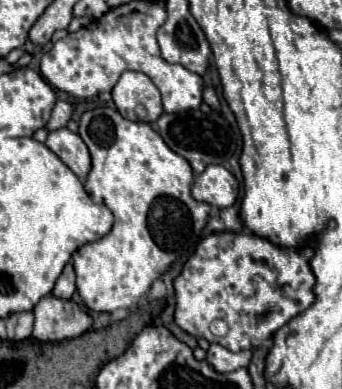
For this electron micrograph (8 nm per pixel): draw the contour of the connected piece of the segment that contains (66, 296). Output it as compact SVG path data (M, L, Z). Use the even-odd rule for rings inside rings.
M68 262L62 276L58 278L58 282L56 282L54 290L52 290L52 296L62 298L62 300L70 300L74 294L76 294L76 274L74 274L72 264Z

